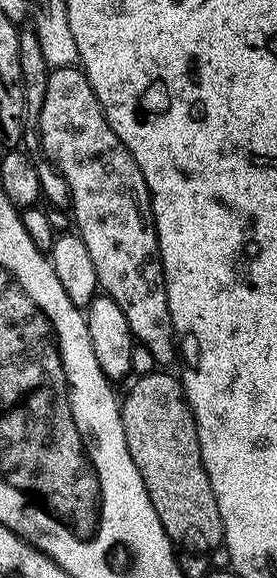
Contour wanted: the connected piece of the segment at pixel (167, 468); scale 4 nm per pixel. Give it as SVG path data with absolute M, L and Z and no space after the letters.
M153 372L142 377L138 376L129 383L130 391L127 392L126 398L124 394L120 402L124 436L128 452L132 456L132 464L136 464L140 480L144 480L148 500L152 500L152 508L156 508L156 516L160 516L160 524L166 535L170 537L175 547L191 554L206 556L217 546L223 545L220 508L216 504L216 496L212 492L210 477L202 459L198 421L195 420L194 410L186 398L186 388L175 375L173 378L166 373L170 372Z

